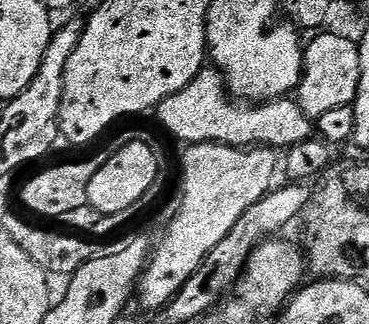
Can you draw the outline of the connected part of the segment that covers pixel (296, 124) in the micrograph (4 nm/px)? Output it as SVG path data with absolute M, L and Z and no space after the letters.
M214 67L202 68L196 79L184 87L184 91L176 91L176 95L161 101L156 116L176 140L186 145L255 145L275 151L288 151L293 145L304 143L312 137L312 119L298 106L297 100L275 99L250 104L231 99L225 77Z

